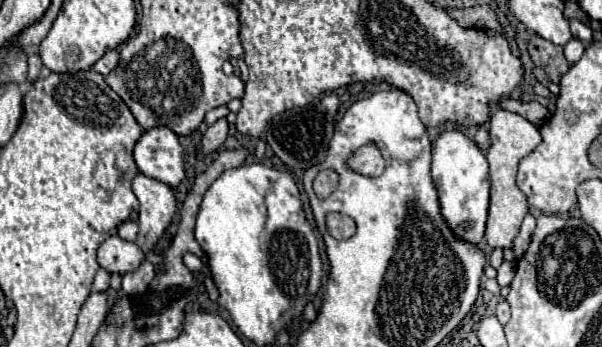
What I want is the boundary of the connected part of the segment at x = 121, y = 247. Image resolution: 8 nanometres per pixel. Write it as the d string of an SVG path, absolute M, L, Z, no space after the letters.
M113 235L99 247L97 261L107 273L125 275L127 271L139 269L139 265L145 261L145 253L135 243L123 241Z

